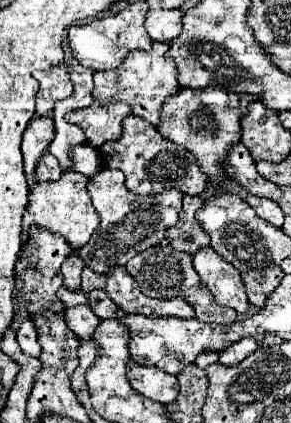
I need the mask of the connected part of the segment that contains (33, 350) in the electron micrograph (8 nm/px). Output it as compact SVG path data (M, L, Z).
M24 320L20 324L20 328L16 332L16 340L26 356L34 356L34 358L40 356L40 344L38 344L38 338L34 332L34 324L30 320Z

